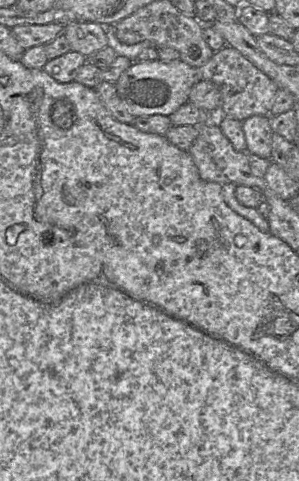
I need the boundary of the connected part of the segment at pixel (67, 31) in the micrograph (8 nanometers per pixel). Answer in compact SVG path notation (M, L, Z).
M69 22L64 26L63 33L71 51L86 58L108 46L106 27L97 23Z

